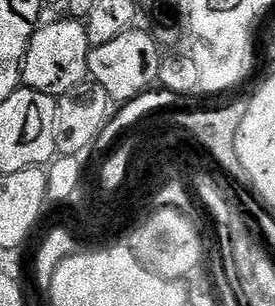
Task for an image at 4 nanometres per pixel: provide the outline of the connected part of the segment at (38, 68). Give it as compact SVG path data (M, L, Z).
M64 18L38 26L31 37L31 45L27 45L27 57L21 66L21 82L32 91L56 97L89 79L91 48L87 29L80 19Z

